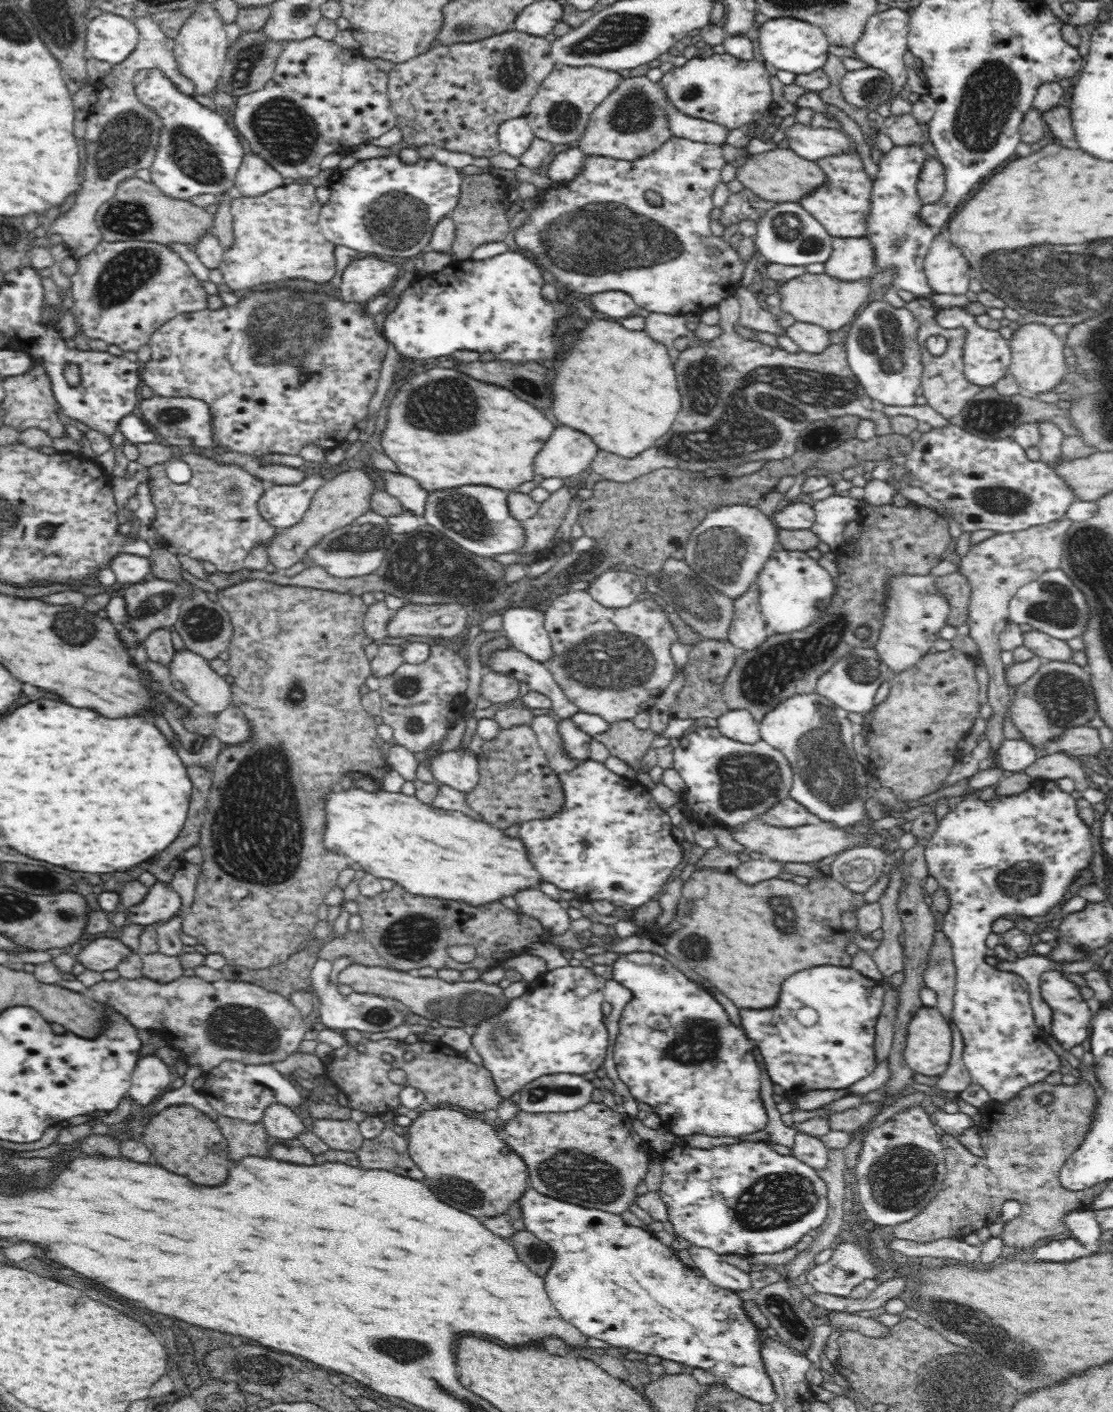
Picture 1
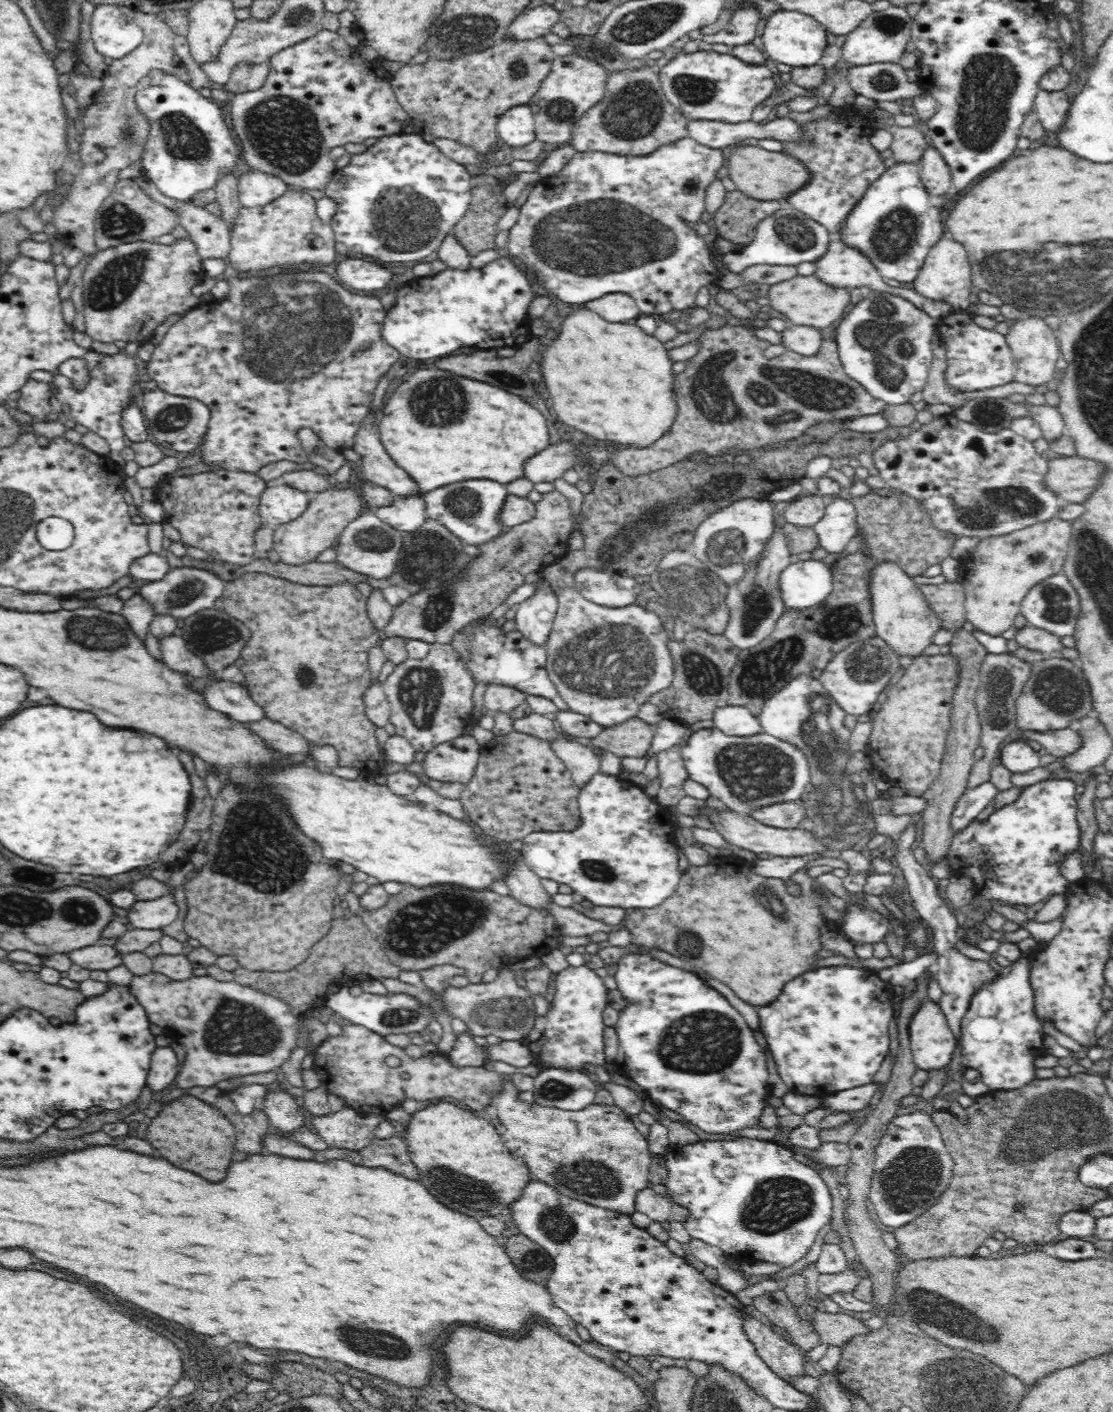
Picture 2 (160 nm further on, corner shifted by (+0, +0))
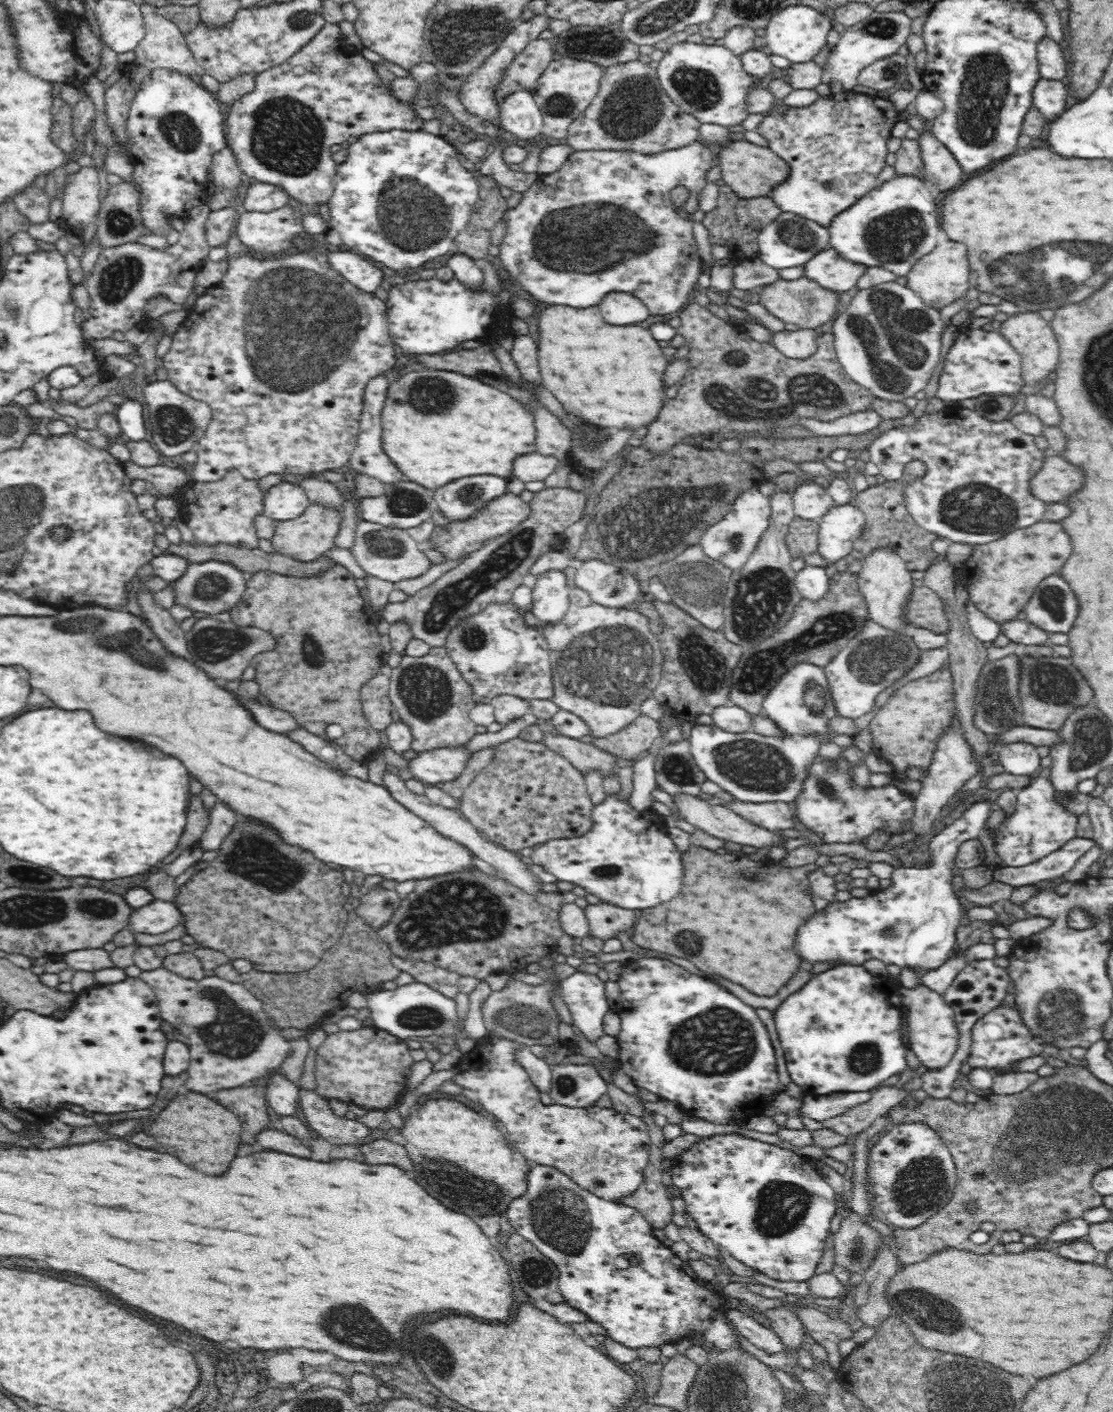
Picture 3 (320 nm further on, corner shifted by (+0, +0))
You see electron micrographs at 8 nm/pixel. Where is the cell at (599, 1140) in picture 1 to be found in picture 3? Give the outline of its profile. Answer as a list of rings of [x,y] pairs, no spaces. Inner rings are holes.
[[[488,1034],[478,1043],[477,1049],[472,1049],[461,1058],[459,1072],[456,1072],[453,1078],[462,1086],[472,1090],[475,1100],[496,1116],[496,1120],[504,1126],[502,1130],[504,1130],[504,1138],[508,1140],[508,1144],[522,1153],[531,1166],[552,1167],[574,1182],[578,1189],[586,1190],[602,1200],[623,1204],[625,1198],[634,1194],[644,1182],[644,1168],[648,1164],[651,1145],[646,1123],[632,1114],[618,1112],[612,1107],[600,1108],[592,1105],[587,1109],[564,1110],[564,1105],[554,1103],[544,1105],[528,1073],[513,1056],[513,1049],[519,1046],[520,1044],[510,1039]]]

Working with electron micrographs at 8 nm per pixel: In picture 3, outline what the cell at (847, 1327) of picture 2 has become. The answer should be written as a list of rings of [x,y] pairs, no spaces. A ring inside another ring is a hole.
[[[812,1307],[797,1308],[797,1315],[803,1322],[807,1338],[821,1343],[828,1352],[829,1364],[837,1369],[842,1361],[842,1353],[839,1351],[839,1344],[843,1340],[850,1340],[854,1331],[848,1320],[831,1318],[824,1312]]]

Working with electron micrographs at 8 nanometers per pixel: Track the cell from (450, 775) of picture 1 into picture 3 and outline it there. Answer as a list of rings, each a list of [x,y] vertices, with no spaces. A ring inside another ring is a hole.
[[[467,744],[442,746],[418,753],[417,757],[409,761],[407,768],[414,779],[436,786],[436,782],[444,783],[458,778],[470,766],[477,752]]]

